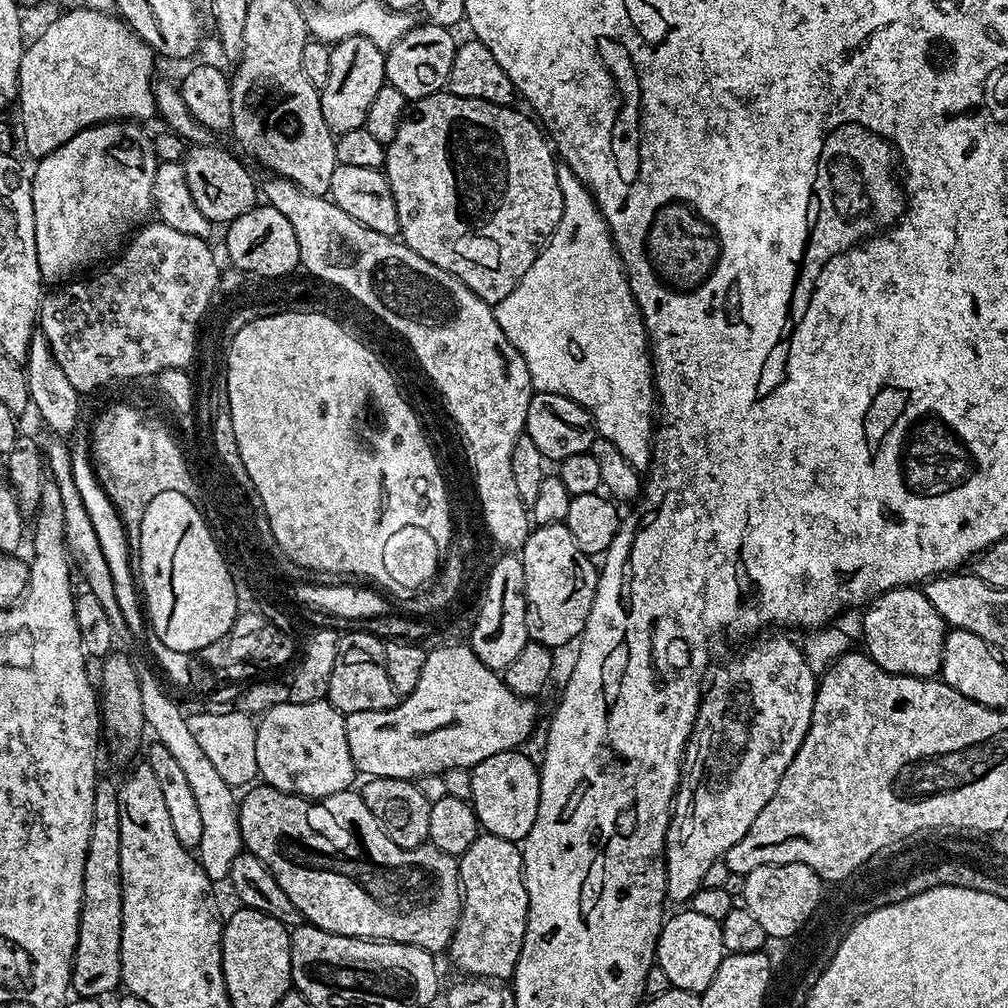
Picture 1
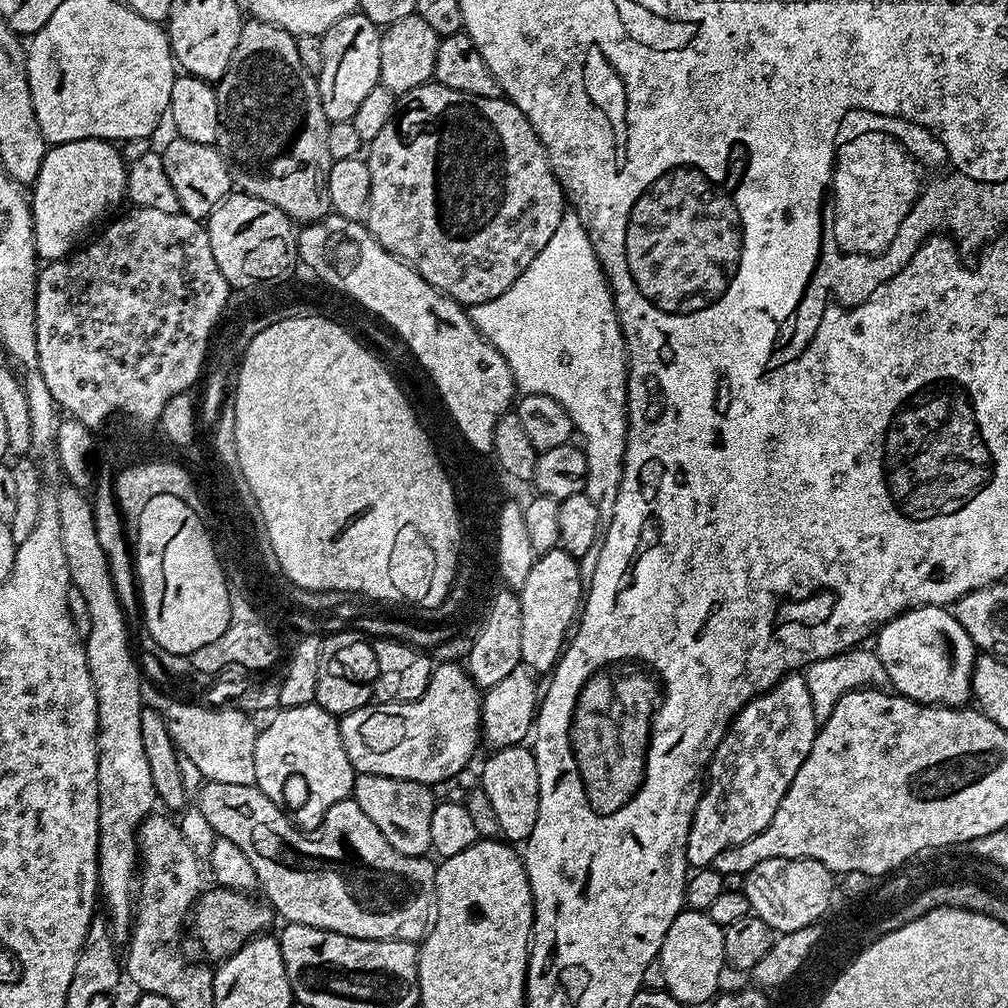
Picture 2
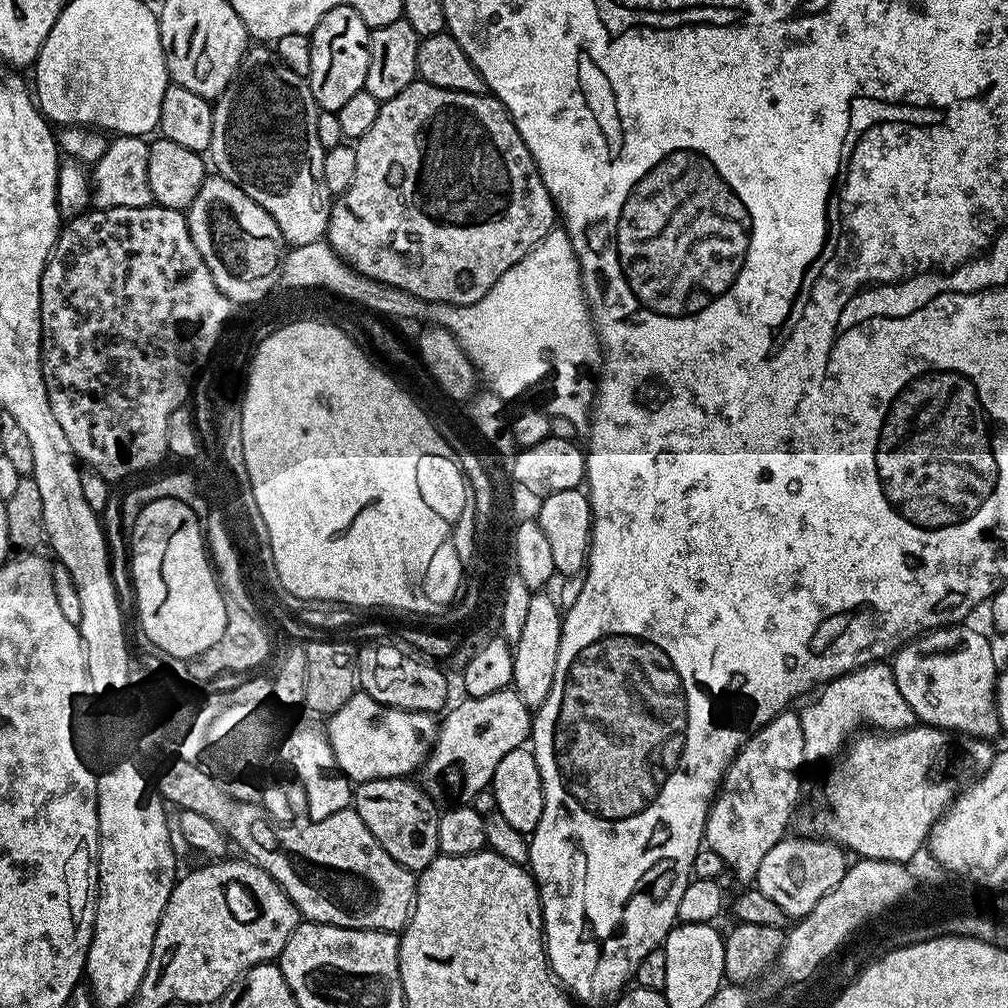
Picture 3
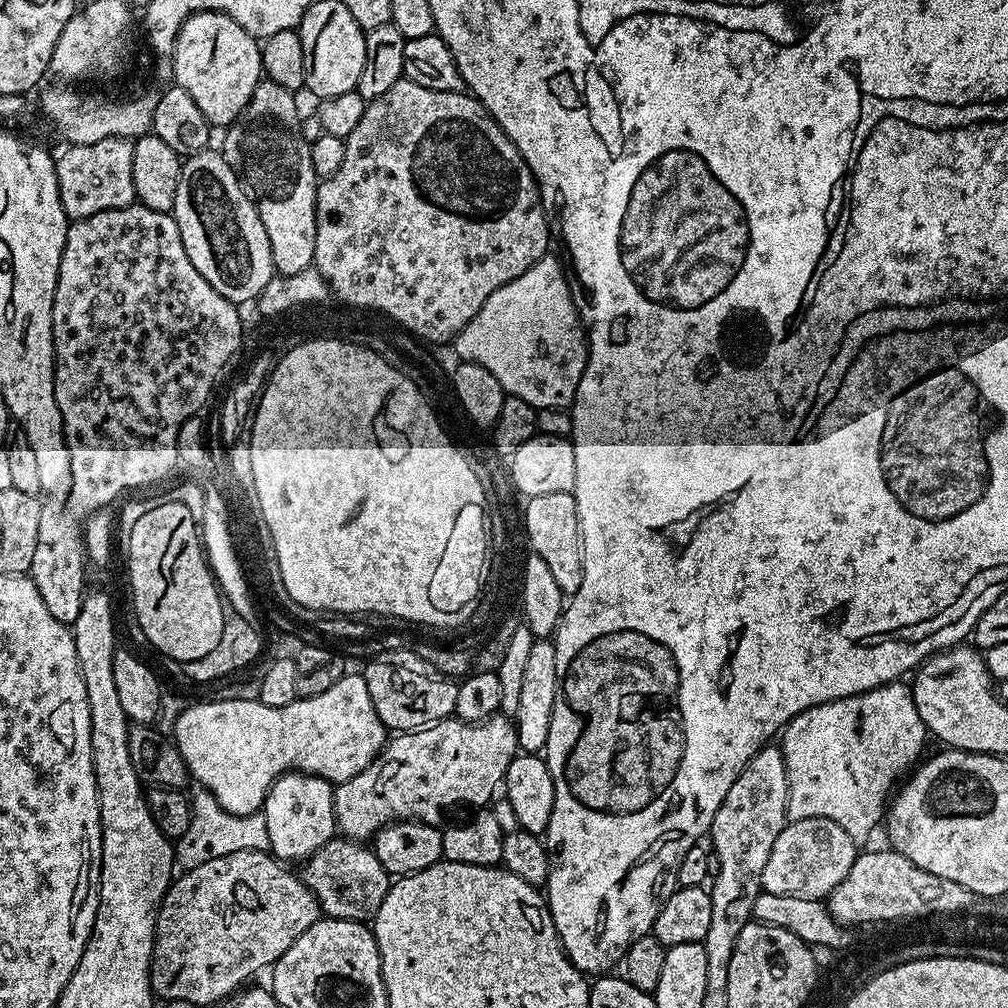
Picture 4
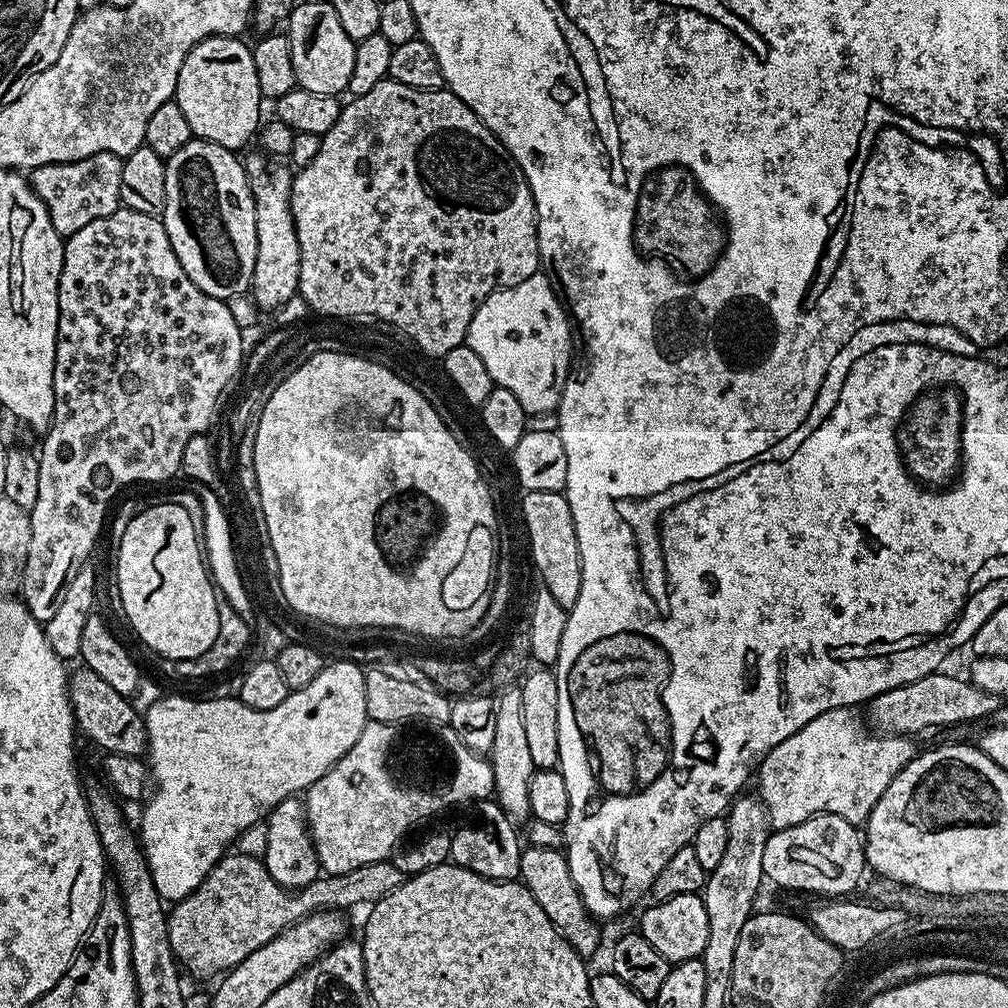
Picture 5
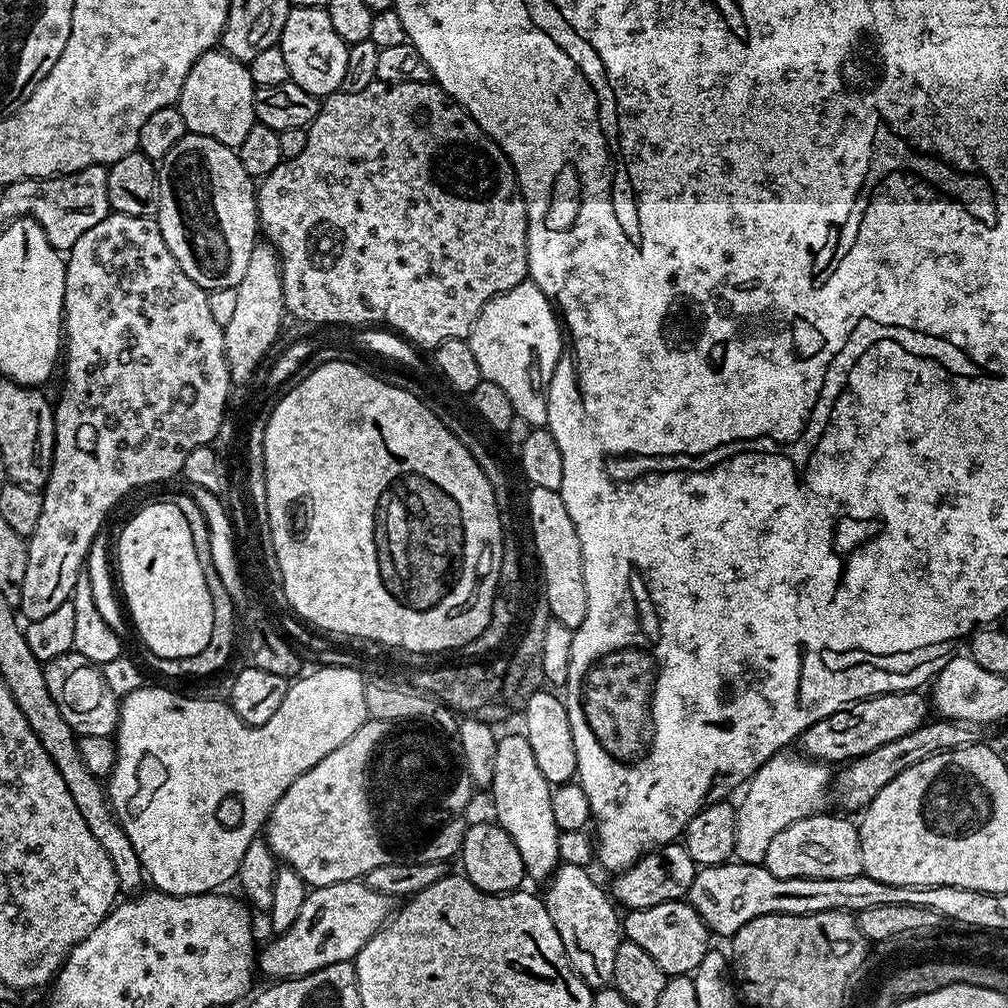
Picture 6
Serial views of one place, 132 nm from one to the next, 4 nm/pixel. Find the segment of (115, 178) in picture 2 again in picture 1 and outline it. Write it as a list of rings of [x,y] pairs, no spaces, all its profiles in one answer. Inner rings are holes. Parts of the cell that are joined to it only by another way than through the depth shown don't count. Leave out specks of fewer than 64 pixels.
[[[109,122],[96,124],[92,128],[84,128],[68,142],[54,150],[47,156],[41,156],[36,164],[36,172],[31,173],[32,201],[34,202],[34,238],[36,239],[36,253],[38,254],[38,270],[41,281],[52,283],[52,286],[73,279],[83,268],[96,264],[99,260],[107,261],[153,215],[154,203],[152,191],[154,190],[154,176],[156,174],[156,145],[151,135],[147,136],[136,122]]]

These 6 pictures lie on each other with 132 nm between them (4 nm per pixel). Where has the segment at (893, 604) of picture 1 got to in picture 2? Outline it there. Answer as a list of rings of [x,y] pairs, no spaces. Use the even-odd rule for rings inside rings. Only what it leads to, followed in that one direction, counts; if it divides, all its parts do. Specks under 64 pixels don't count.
[[[938,604],[910,608],[880,625],[875,640],[874,650],[882,666],[886,666],[888,684],[899,695],[942,708],[958,708],[969,703],[972,667],[976,664],[978,649],[970,634],[962,630],[955,611]]]

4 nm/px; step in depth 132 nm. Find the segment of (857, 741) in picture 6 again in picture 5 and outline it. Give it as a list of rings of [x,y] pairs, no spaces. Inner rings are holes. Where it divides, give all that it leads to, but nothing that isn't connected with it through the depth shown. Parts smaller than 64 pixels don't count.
[[[937,670],[906,686],[886,690],[867,701],[866,720],[877,733],[912,738],[915,737],[915,732],[924,732],[927,728],[968,724],[971,720],[987,721],[1000,709],[1001,703],[1001,697],[974,686],[971,679],[947,676],[944,670]]]

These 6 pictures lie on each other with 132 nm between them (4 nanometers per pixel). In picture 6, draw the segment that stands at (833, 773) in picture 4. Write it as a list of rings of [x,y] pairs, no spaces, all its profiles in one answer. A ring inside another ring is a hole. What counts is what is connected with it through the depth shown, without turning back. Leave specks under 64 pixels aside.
[[[795,751],[776,753],[747,781],[744,797],[736,809],[735,859],[742,864],[763,864],[774,834],[802,818],[819,813],[824,802],[824,791],[830,788],[829,765],[817,762]]]

